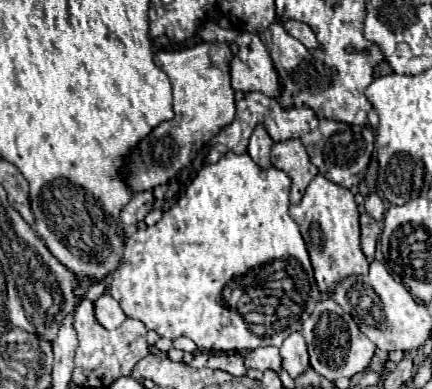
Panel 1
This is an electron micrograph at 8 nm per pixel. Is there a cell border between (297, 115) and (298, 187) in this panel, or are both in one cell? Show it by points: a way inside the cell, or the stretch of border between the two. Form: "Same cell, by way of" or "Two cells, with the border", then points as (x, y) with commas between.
Two cells, with the border (275, 143), (291, 139), (300, 140), (307, 150), (310, 162), (319, 170), (319, 173)

